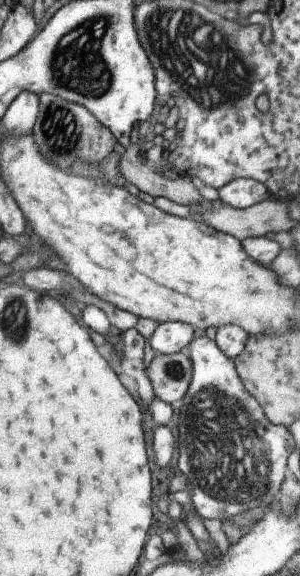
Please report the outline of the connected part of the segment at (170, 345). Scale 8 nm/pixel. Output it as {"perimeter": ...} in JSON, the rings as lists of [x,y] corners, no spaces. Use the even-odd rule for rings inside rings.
{"perimeter":[[[179,321],[157,322],[155,331],[149,337],[151,349],[156,354],[182,352],[193,337],[194,328]]]}

